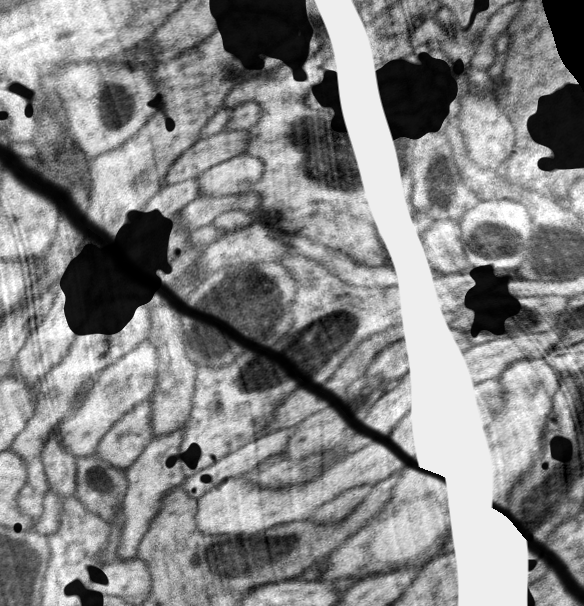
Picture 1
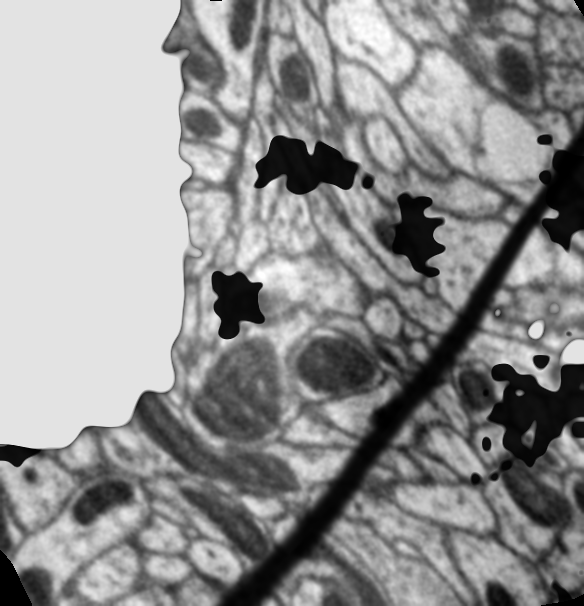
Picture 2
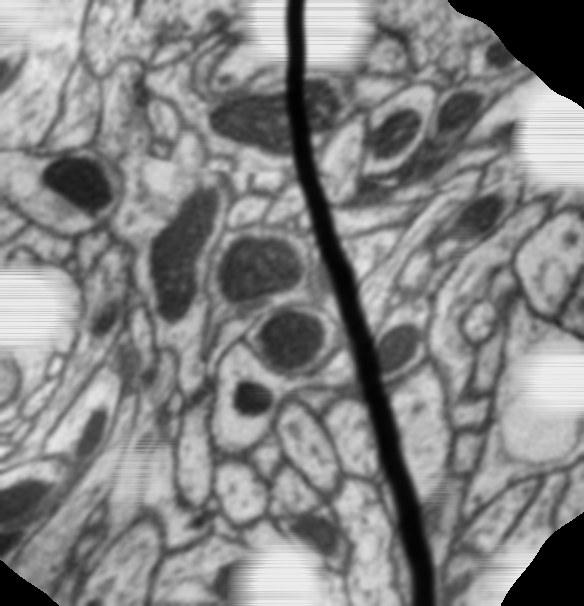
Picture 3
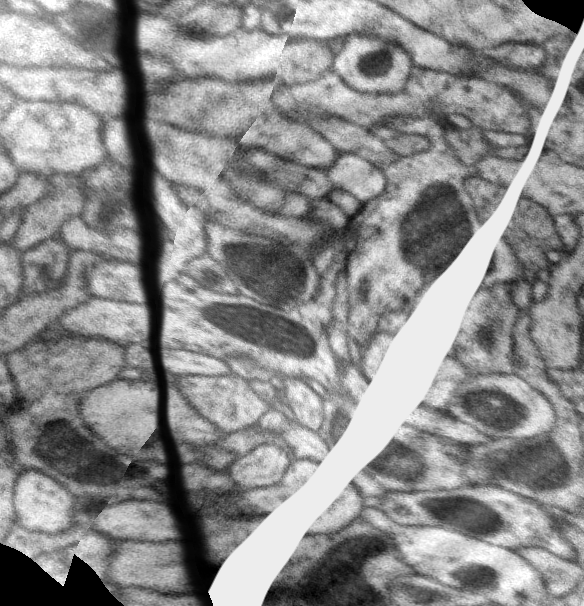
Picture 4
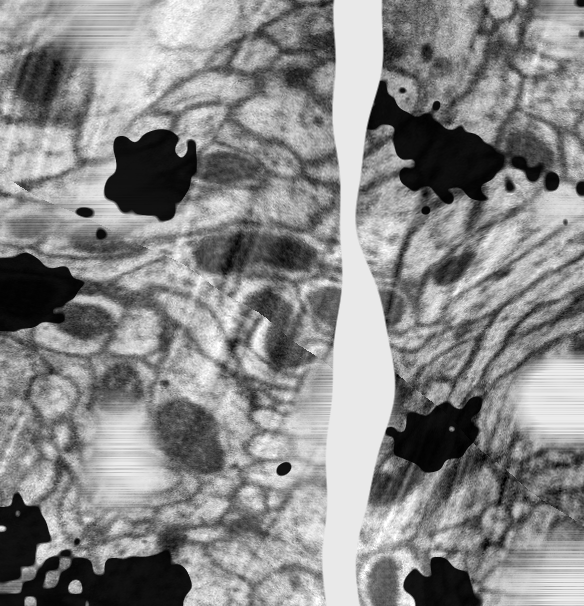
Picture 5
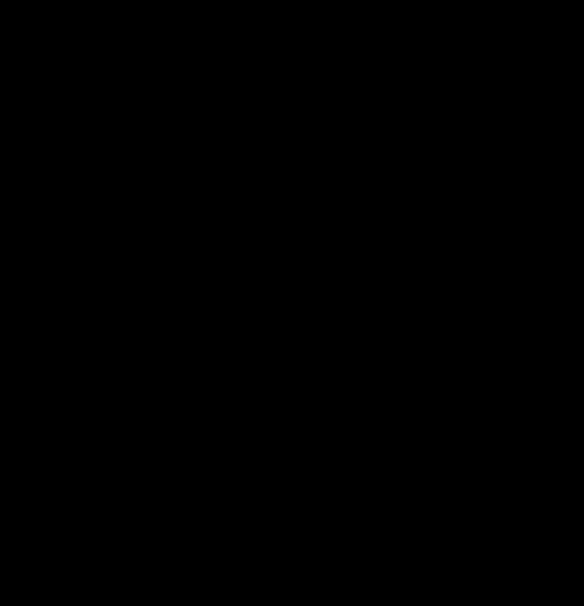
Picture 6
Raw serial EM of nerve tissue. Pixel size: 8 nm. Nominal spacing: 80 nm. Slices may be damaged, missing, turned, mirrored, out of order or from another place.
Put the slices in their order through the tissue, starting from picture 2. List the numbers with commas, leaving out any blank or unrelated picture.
2, 3, 5, 1, 4

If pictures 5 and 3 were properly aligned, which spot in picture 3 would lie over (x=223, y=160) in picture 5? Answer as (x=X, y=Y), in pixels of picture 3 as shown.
(x=399, y=351)

